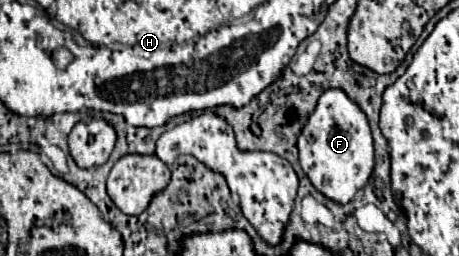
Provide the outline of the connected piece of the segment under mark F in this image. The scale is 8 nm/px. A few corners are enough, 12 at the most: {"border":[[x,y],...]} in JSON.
{"border":[[321,93],[297,137],[313,187],[349,203],[375,163],[365,113]]}

